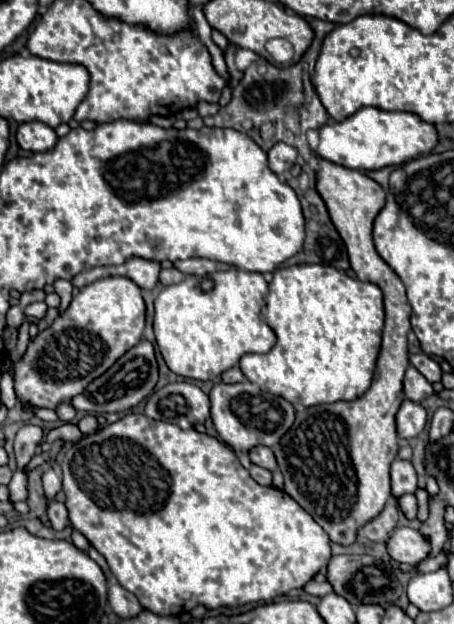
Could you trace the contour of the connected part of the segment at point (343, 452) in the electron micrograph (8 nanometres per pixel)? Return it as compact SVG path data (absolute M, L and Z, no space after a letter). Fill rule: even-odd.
M318 156L318 170L316 170L316 190L324 198L324 204L328 208L330 220L334 222L340 238L346 244L346 252L350 258L350 266L356 272L358 280L372 282L384 292L384 308L386 308L386 324L382 332L382 350L376 362L376 372L372 378L370 390L352 402L334 402L334 404L320 404L312 408L302 408L296 412L296 420L292 428L282 436L280 444L272 446L272 452L276 456L278 468L284 474L284 492L292 496L328 534L328 538L340 546L350 546L356 542L358 530L368 524L368 520L374 520L386 500L390 498L390 464L396 458L398 452L398 436L396 436L396 424L394 416L404 400L402 392L402 380L404 372L408 368L408 332L410 328L410 314L412 306L408 304L406 290L398 274L378 256L374 244L372 244L372 220L380 212L386 200L386 190L366 176L366 172L352 172L350 168L340 168L340 164L328 164L328 160L320 160ZM348 464L352 464L352 470L356 474L356 480L348 480Z

